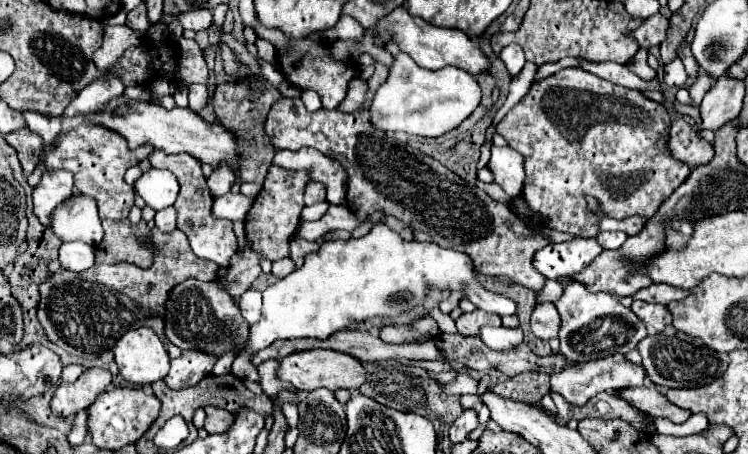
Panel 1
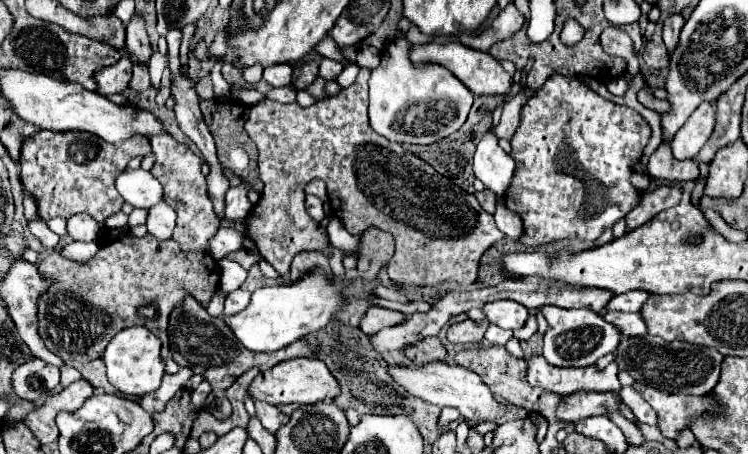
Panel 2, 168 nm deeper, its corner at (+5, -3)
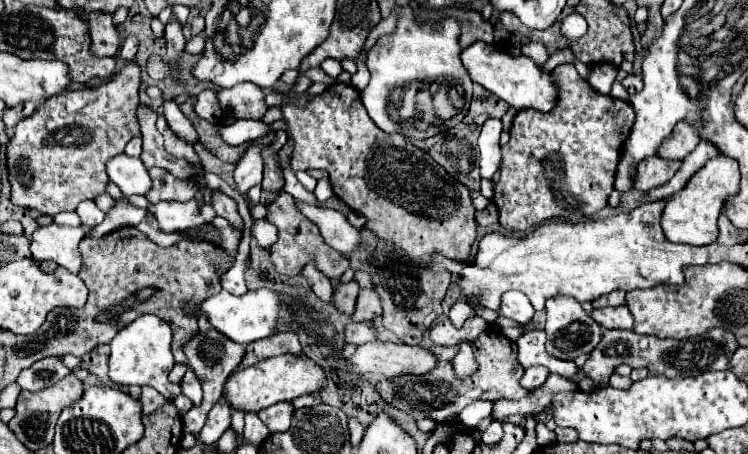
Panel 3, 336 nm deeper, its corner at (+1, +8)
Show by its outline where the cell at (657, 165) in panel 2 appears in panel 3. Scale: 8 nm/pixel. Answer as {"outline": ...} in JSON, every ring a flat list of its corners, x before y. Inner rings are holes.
{"outline":[[645,157,637,165,637,175,635,175,635,189,641,193,647,193,649,189,665,185,675,171,681,167,681,161,661,161,661,157]]}

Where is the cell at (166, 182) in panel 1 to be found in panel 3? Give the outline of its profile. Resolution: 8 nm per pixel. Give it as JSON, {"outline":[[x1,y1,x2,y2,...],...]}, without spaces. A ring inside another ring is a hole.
{"outline":[[125,153,107,161,107,175,123,191,125,197,145,195,151,185,151,177,143,161]]}

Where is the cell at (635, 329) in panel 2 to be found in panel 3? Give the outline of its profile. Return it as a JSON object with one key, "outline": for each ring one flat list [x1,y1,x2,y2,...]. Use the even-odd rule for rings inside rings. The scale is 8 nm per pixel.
{"outline":[[627,305,593,309,589,315,591,315,603,329,633,329,633,317,631,317]]}

